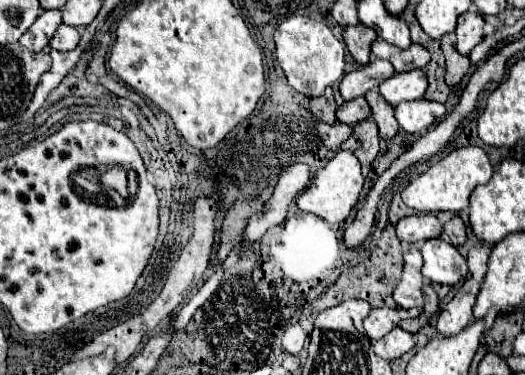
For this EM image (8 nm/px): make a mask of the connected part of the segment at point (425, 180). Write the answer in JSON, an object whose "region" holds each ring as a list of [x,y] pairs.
{"region":[[[461,147],[451,151],[441,161],[433,163],[421,177],[411,181],[405,191],[401,193],[403,201],[419,211],[419,213],[439,213],[439,211],[451,211],[459,213],[465,207],[469,207],[469,195],[477,185],[485,185],[493,175],[493,167],[481,147]]]}

